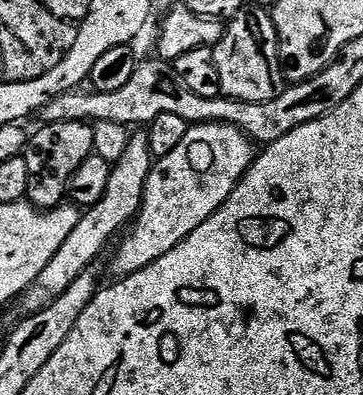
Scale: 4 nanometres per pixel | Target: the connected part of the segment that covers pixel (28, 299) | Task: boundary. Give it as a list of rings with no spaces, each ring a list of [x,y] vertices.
[[[133,133],[118,161],[110,167],[108,189],[104,191],[104,196],[100,196],[97,204],[89,207],[79,217],[76,228],[72,228],[72,232],[68,235],[68,240],[64,240],[64,244],[60,244],[60,252],[56,252],[56,256],[52,256],[52,260],[48,260],[48,268],[44,268],[44,272],[40,272],[38,281],[29,286],[25,293],[17,299],[16,307],[18,306],[19,315],[36,315],[46,306],[52,305],[84,269],[88,269],[90,265],[97,263],[102,258],[100,257],[102,249],[110,241],[113,243],[119,237],[118,230],[122,228],[124,230],[138,217],[146,181],[154,164],[155,159],[150,151],[146,133]]]

